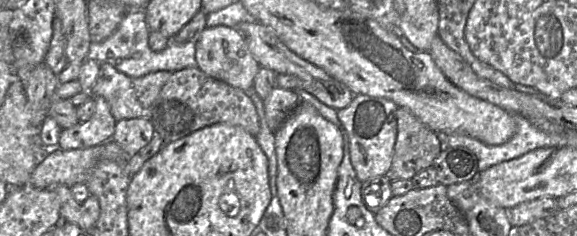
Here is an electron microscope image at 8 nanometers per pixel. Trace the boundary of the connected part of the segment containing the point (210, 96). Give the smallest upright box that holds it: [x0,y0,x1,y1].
[151,67,261,143]

